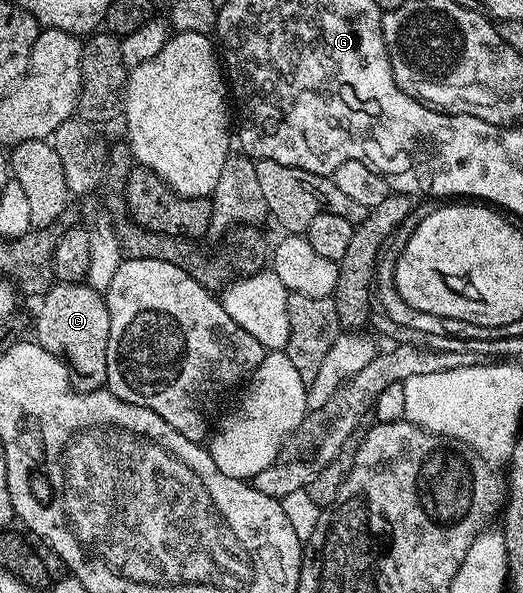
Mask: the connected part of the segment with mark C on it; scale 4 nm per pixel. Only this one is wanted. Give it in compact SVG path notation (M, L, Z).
M67 281L54 284L40 298L41 306L37 309L37 334L35 340L48 353L60 357L74 374L81 376L82 390L99 389L105 385L107 375L107 339L111 335L111 315L105 305L102 294L96 293L88 283Z

